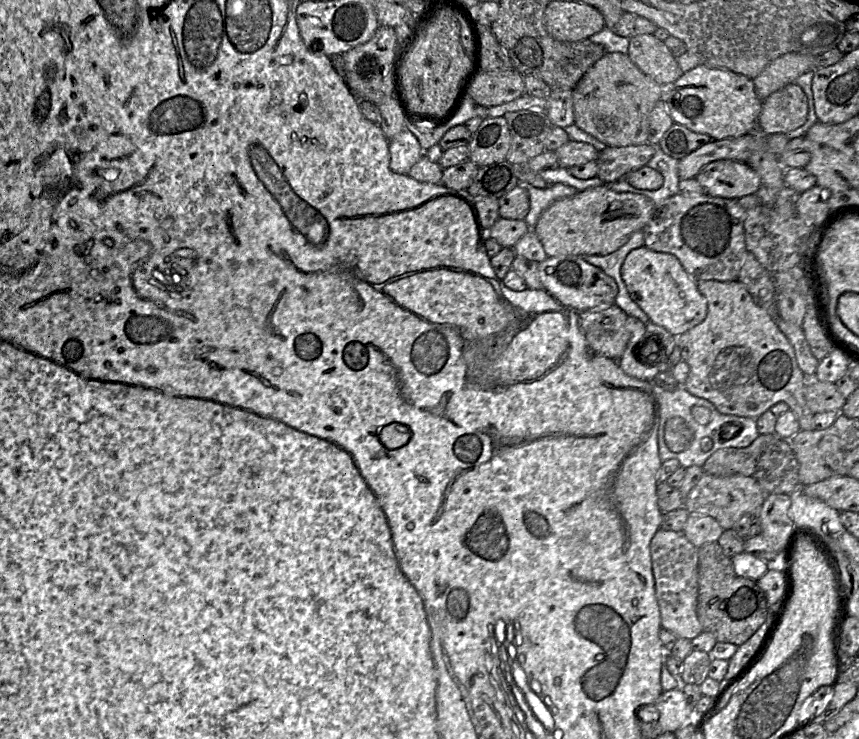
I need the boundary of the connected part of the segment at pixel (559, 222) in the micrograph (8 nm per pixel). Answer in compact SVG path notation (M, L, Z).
M593 187L555 201L541 214L533 231L548 257L608 255L621 248L633 233L642 231L655 210L646 196Z

